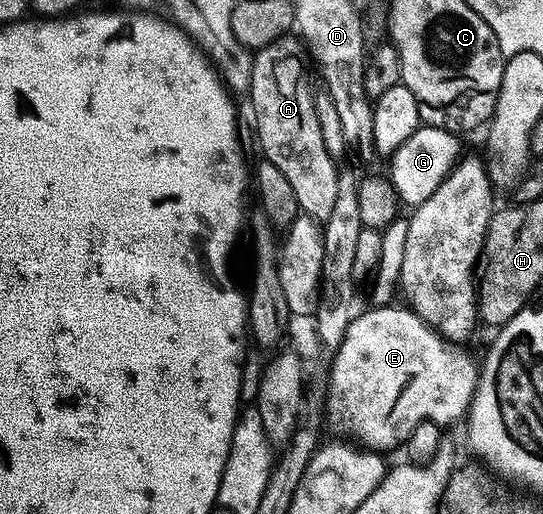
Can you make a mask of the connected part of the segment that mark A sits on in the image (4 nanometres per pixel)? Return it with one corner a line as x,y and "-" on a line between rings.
285,36
275,38
273,42
255,51
252,59
252,75
247,97
252,98
252,118
256,121
256,138
260,141
263,161
274,164
290,188
294,188
294,196
298,196
301,211
307,217
325,220
332,214
334,202
338,196
341,183
337,163
326,152
326,144
322,144
322,128
318,124
316,111
317,95
312,94
312,86
308,83
308,66
306,60
306,46
299,37

